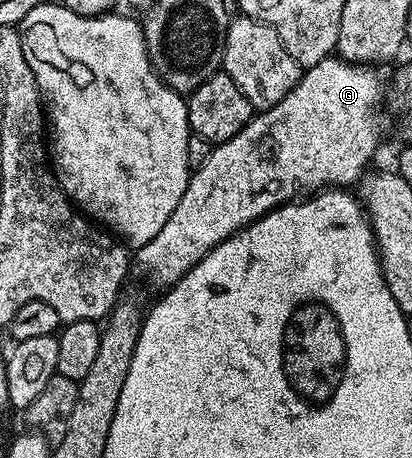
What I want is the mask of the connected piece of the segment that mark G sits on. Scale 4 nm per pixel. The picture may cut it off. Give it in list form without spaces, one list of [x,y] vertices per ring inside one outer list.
[[[328,58],[317,62],[313,67],[306,69],[300,75],[297,86],[293,86],[293,90],[289,90],[289,94],[285,94],[285,98],[281,98],[281,102],[277,102],[271,108],[264,108],[256,111],[250,117],[251,121],[244,123],[238,130],[232,131],[228,140],[223,140],[220,144],[216,143],[211,149],[209,158],[205,158],[205,162],[201,162],[199,168],[194,169],[188,178],[188,185],[185,186],[185,192],[181,196],[181,200],[177,202],[176,209],[169,216],[161,230],[157,231],[157,236],[149,243],[141,245],[134,253],[133,264],[143,271],[143,276],[147,280],[152,280],[159,287],[159,290],[166,289],[168,286],[175,284],[189,270],[193,270],[193,266],[197,266],[197,262],[201,262],[201,258],[205,258],[205,254],[212,252],[217,245],[225,242],[233,234],[237,234],[245,226],[254,224],[256,220],[263,217],[266,212],[272,212],[274,208],[280,208],[282,204],[294,201],[297,194],[314,194],[320,190],[326,189],[328,186],[351,186],[356,183],[368,171],[371,159],[375,156],[375,151],[379,148],[379,107],[383,104],[383,80],[378,76],[374,67],[366,64],[351,64],[348,60],[342,58]]]

